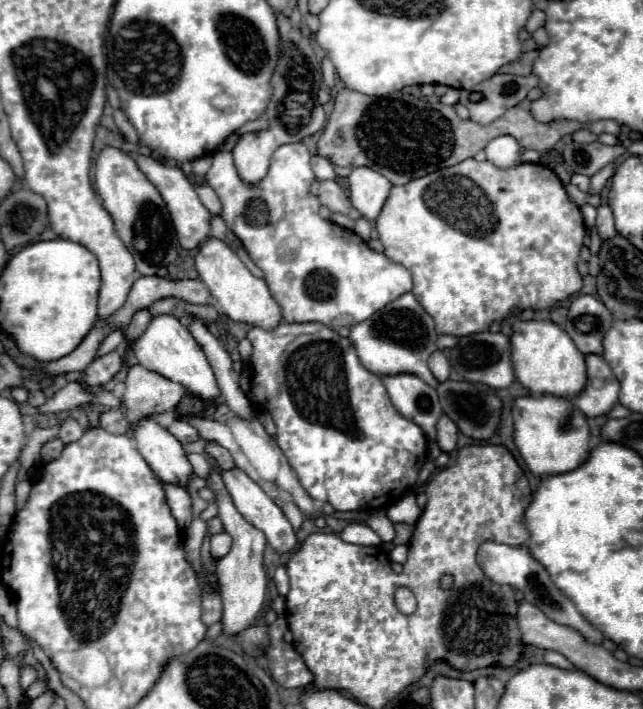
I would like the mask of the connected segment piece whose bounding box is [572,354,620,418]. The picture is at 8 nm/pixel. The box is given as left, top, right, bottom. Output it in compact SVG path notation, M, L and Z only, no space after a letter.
M586 356L588 366L588 384L582 394L572 398L576 408L580 408L588 418L606 416L618 402L620 382L608 368L602 356Z

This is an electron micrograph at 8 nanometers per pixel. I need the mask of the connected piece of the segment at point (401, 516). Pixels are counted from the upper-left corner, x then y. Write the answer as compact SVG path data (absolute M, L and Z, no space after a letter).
M408 492L404 494L394 506L390 506L388 510L388 518L396 524L396 522L404 522L404 524L416 524L420 518L422 510L416 504L416 494Z

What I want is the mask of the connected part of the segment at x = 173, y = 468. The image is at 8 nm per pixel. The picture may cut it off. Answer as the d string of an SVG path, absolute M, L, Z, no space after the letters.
M144 418L132 430L132 438L138 452L162 484L188 486L194 476L192 464L188 462L182 444L168 430L164 430L154 418Z

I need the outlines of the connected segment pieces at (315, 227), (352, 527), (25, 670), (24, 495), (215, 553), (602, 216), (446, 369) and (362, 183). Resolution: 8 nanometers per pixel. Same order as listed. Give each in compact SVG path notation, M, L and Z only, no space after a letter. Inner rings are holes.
M302 142L280 146L272 154L268 174L256 188L248 188L236 174L232 152L214 154L214 162L206 174L206 182L222 200L222 220L242 240L256 266L264 272L264 280L274 300L282 306L284 322L322 322L332 330L338 330L342 326L350 328L352 324L358 324L360 320L366 320L368 316L384 308L384 304L396 300L396 296L412 290L412 276L402 264L388 260L380 252L374 252L354 232L326 222L320 216L318 198L310 192L310 186L314 182L310 152ZM252 212L258 212L260 218L252 218Z
M352 522L348 524L342 532L340 532L340 538L344 542L350 542L350 544L360 544L360 546L380 546L382 540L380 536L366 524L360 524L360 522Z
M22 666L22 668L20 668L20 688L22 688L22 692L26 692L28 686L30 686L36 678L38 678L38 672L36 672L34 666Z
M24 480L24 482L16 484L16 510L20 510L26 504L28 496L30 496L30 488L32 488L30 480Z
M220 532L220 534L214 534L210 538L210 552L212 552L212 558L220 558L220 556L226 556L228 550L232 546L232 536L228 532Z
M598 206L598 216L596 216L594 228L602 240L610 240L612 236L616 236L614 216L612 216L612 210L608 206Z
M436 350L436 352L430 356L430 362L428 362L428 364L430 364L430 370L432 370L432 374L436 376L438 382L448 380L448 376L450 376L450 362L446 360L444 352Z
M354 168L348 176L352 206L368 220L376 220L384 202L388 200L392 182L372 168Z

